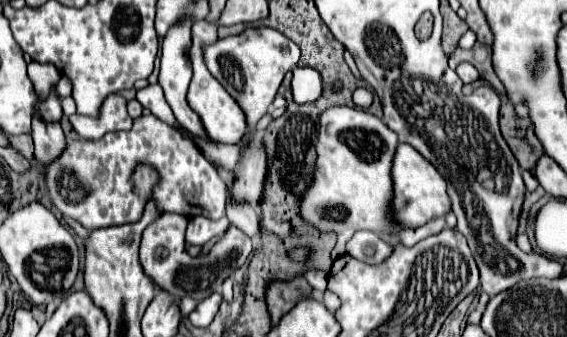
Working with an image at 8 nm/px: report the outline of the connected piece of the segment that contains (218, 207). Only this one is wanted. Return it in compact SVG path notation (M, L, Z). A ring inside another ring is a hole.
M153 113L133 119L129 131L107 133L97 141L69 141L65 153L47 167L47 189L51 201L65 217L79 221L89 231L135 223L145 207L145 203L135 197L129 183L129 175L137 163L149 163L159 171L161 181L153 189L151 199L157 201L163 213L175 211L185 217L205 215L209 219L221 219L225 215L227 189L213 165L209 165L201 151L195 149L193 141L183 139L177 129L165 125Z

